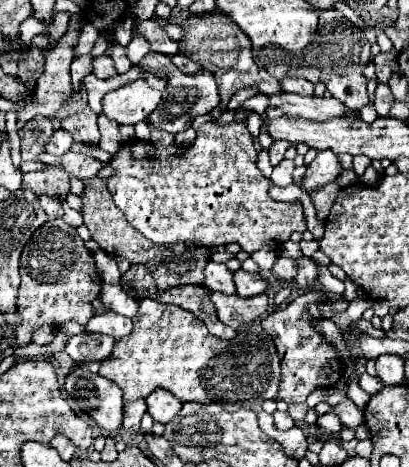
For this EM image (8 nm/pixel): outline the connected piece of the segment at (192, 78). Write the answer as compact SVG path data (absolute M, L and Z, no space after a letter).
M147 53L141 61L139 67L143 71L151 71L151 73L159 73L159 75L167 75L167 89L163 93L163 99L159 103L159 107L149 115L147 123L155 129L167 131L171 135L177 135L179 131L191 127L191 121L199 115L205 115L209 111L213 111L219 105L219 93L217 93L217 83L215 77L209 71L199 71L197 75L183 75L167 55L161 53Z

